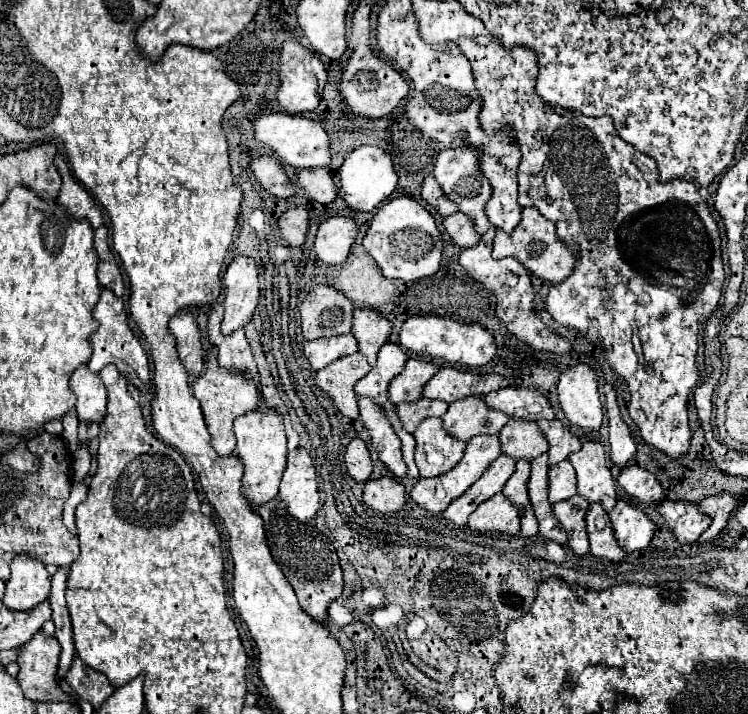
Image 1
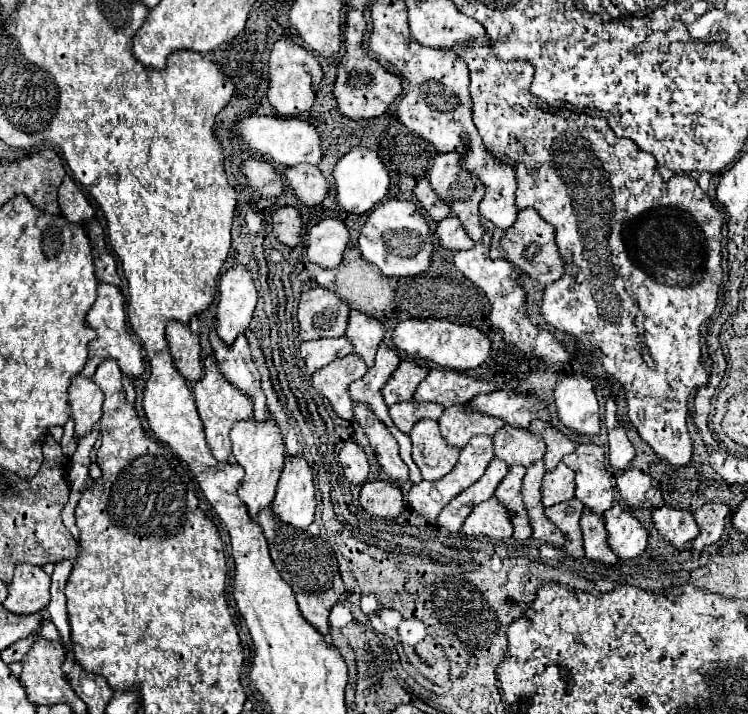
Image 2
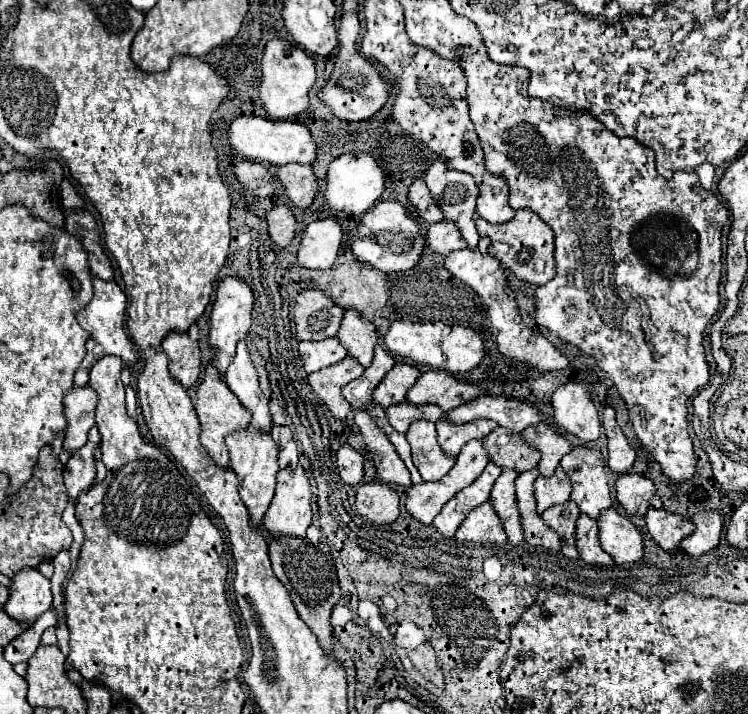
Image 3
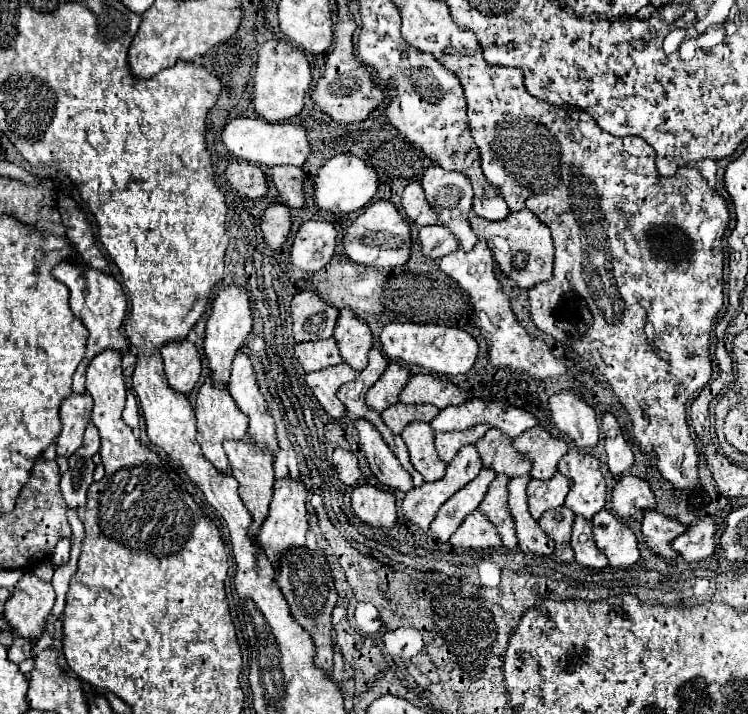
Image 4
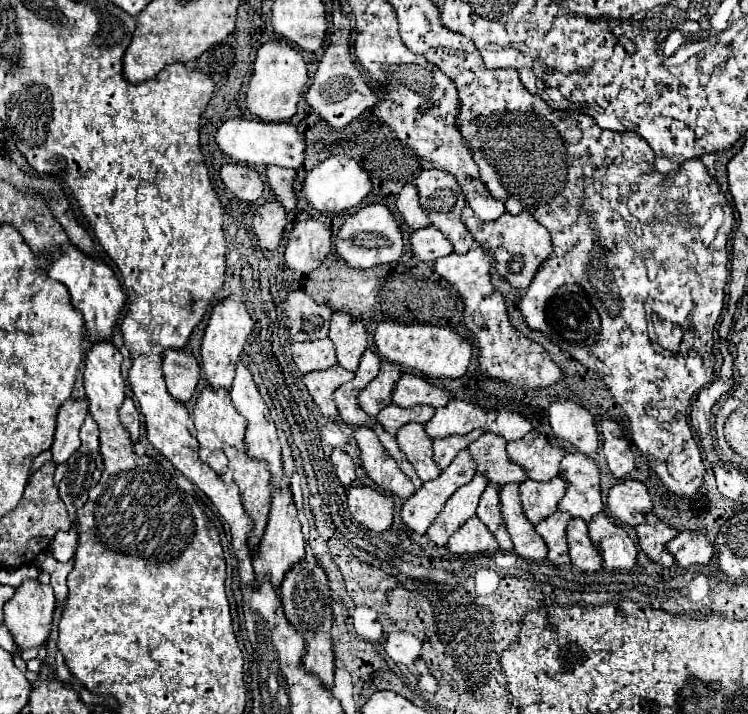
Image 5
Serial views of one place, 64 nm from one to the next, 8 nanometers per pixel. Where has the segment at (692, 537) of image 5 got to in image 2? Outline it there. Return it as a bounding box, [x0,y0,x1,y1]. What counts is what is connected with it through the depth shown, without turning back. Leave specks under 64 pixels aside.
[690,502,730,550]

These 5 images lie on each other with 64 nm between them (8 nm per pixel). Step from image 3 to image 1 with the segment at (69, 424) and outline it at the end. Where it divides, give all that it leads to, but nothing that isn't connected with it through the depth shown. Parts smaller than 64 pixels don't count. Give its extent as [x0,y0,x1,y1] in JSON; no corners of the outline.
[70,364,106,424]

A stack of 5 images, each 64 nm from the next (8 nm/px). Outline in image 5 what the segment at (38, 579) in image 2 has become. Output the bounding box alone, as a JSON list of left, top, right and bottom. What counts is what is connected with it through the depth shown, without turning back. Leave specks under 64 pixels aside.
[4,580,54,650]

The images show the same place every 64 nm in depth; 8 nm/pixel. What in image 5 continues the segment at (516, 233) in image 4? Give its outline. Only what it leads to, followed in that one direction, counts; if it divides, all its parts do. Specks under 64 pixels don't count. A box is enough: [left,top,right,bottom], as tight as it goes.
[466,214,552,290]

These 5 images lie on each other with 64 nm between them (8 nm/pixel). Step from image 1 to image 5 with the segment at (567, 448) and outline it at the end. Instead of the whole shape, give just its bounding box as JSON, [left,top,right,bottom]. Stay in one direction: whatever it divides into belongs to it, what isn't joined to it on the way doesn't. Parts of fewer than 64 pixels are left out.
[506,432,564,482]

